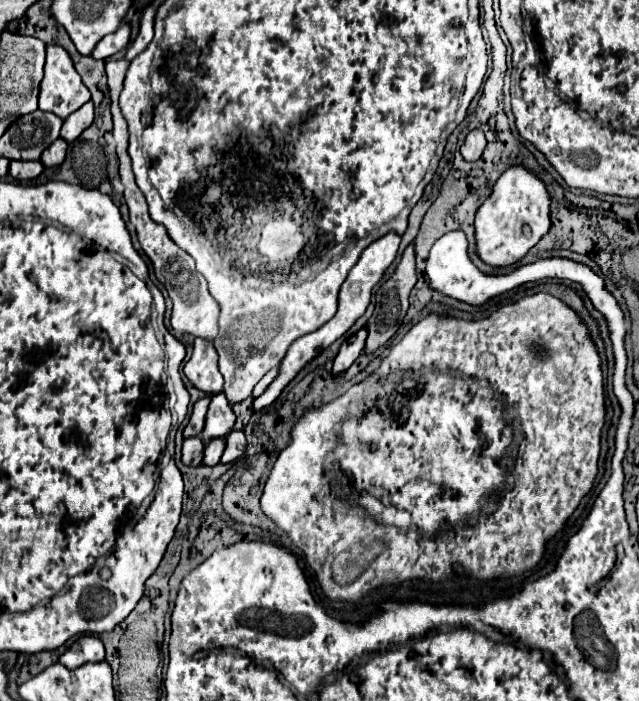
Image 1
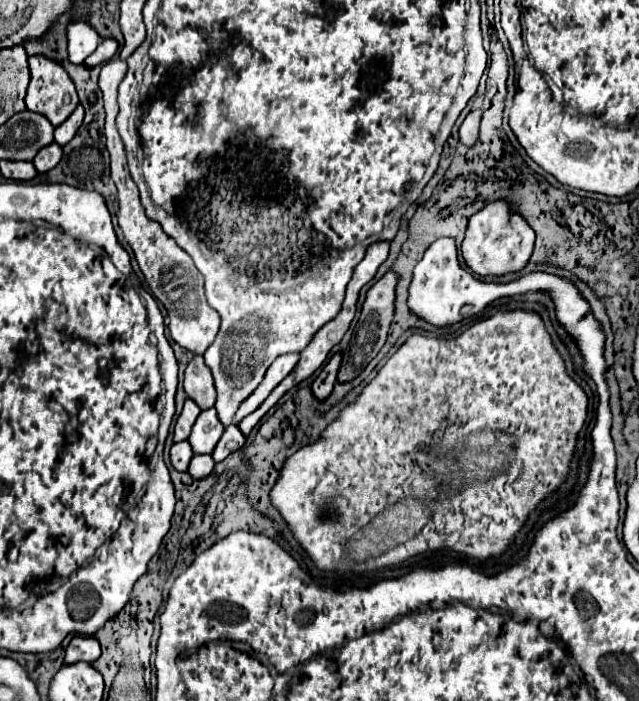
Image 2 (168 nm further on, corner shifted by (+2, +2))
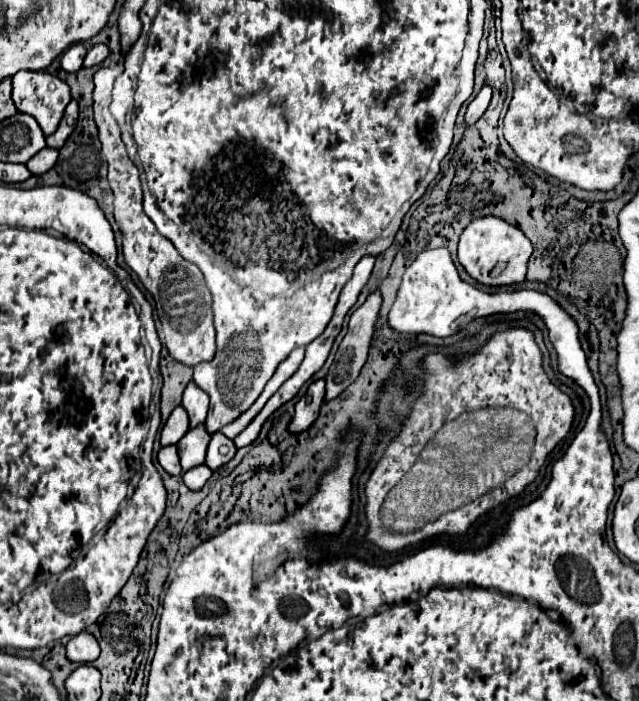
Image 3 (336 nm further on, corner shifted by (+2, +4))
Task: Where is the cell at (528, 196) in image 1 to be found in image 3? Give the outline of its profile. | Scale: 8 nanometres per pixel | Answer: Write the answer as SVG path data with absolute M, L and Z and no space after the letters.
M492 216L472 220L458 242L458 262L480 284L486 286L510 286L520 284L526 278L526 264L532 254L532 244L522 230Z

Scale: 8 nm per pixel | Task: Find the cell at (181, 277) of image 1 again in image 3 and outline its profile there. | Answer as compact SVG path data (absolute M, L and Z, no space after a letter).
M124 64L102 66L94 74L94 122L98 128L98 140L102 144L102 158L108 162L108 184L114 192L114 220L122 232L124 262L136 272L144 288L156 302L156 314L162 324L162 344L168 356L184 366L194 368L200 362L210 362L216 354L214 324L212 324L212 294L204 282L202 272L184 260L174 244L160 236L154 222L144 214L142 188L136 166L130 162L126 148L120 140L120 128L112 118L108 106L112 100L114 80L124 72Z

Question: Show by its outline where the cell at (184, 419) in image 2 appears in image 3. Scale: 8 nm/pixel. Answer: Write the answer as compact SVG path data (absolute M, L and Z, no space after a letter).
M178 406L170 418L166 420L162 432L160 432L160 444L162 446L170 446L170 444L176 444L184 434L188 432L188 416L186 416L186 410L182 406Z

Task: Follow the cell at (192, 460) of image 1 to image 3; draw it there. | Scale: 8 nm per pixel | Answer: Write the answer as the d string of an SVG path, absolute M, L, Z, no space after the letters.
M176 446L160 448L160 452L158 452L158 462L160 462L160 466L162 466L170 476L180 476L178 448L176 448Z

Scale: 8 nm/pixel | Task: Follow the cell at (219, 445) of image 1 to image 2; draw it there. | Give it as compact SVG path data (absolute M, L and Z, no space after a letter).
M196 454L194 458L192 458L192 462L190 462L190 468L188 468L188 472L194 476L194 478L206 478L210 472L212 472L212 468L214 468L214 460L212 460L212 456L210 454Z

